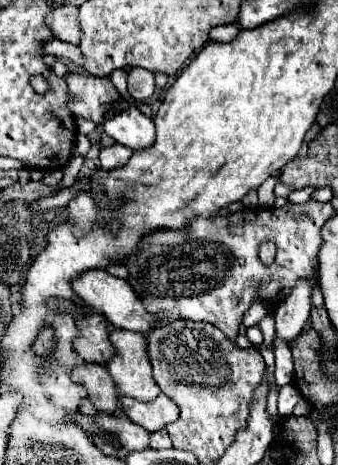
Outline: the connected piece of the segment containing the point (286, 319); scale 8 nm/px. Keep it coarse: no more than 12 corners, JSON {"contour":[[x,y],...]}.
{"contour":[[299,281],[275,309],[275,335],[291,343],[309,321],[311,287]]}

